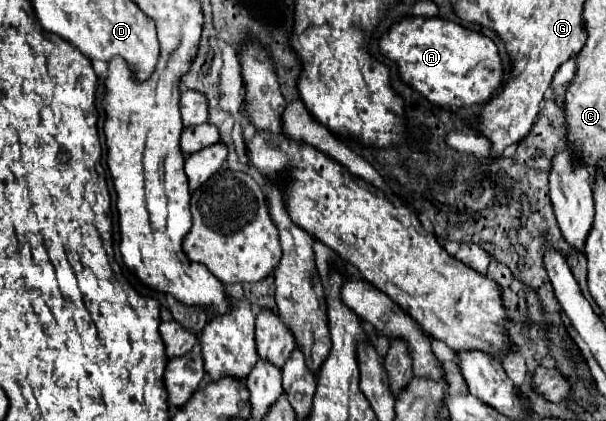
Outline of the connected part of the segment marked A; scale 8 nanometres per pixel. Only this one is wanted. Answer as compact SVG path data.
M416 17L396 23L380 39L380 51L398 63L402 81L442 107L484 105L498 93L496 89L504 81L498 45L490 37L442 17Z

